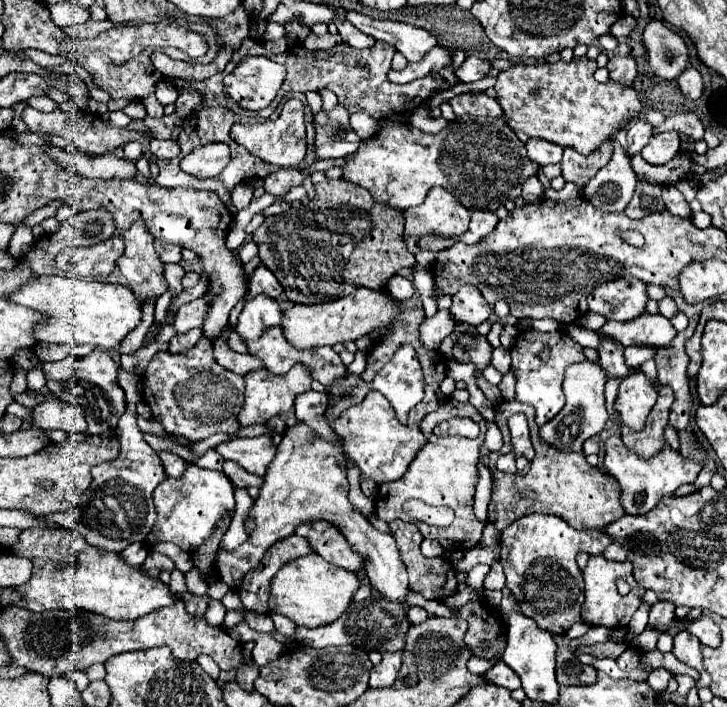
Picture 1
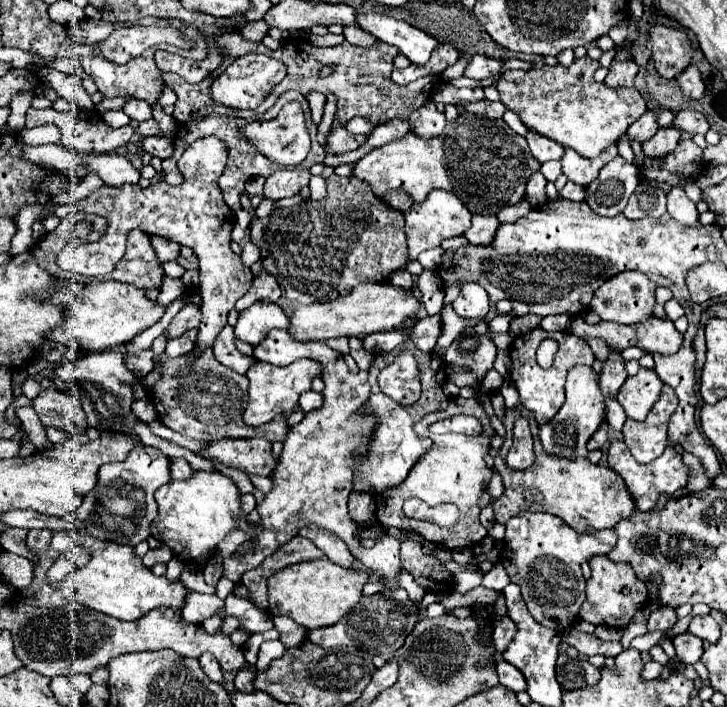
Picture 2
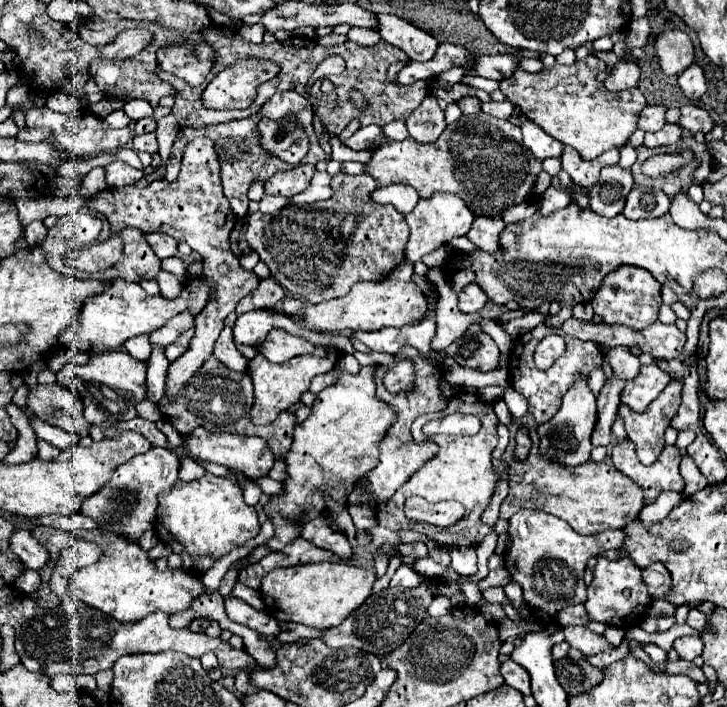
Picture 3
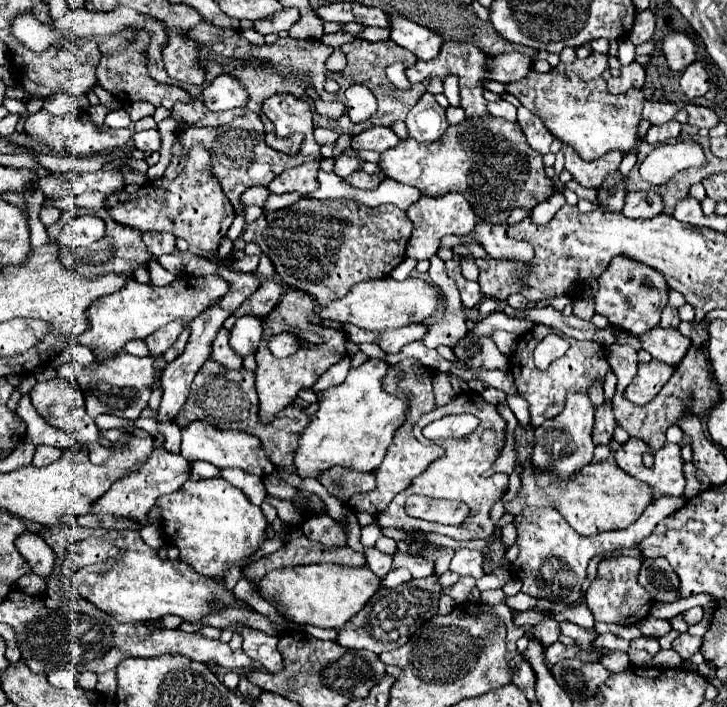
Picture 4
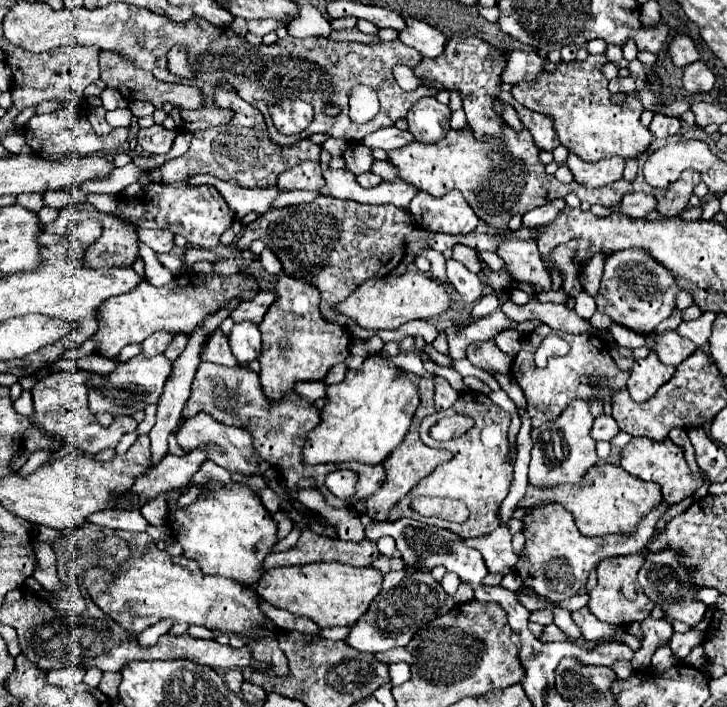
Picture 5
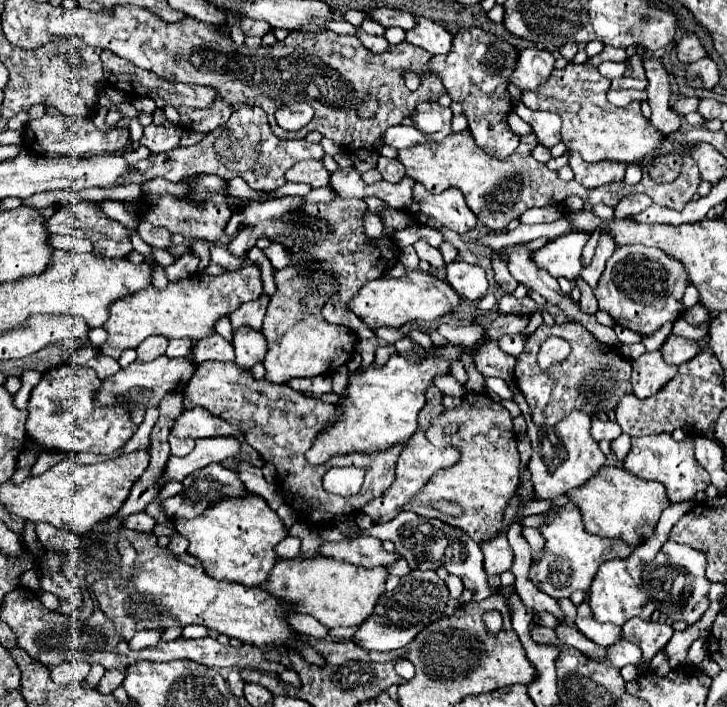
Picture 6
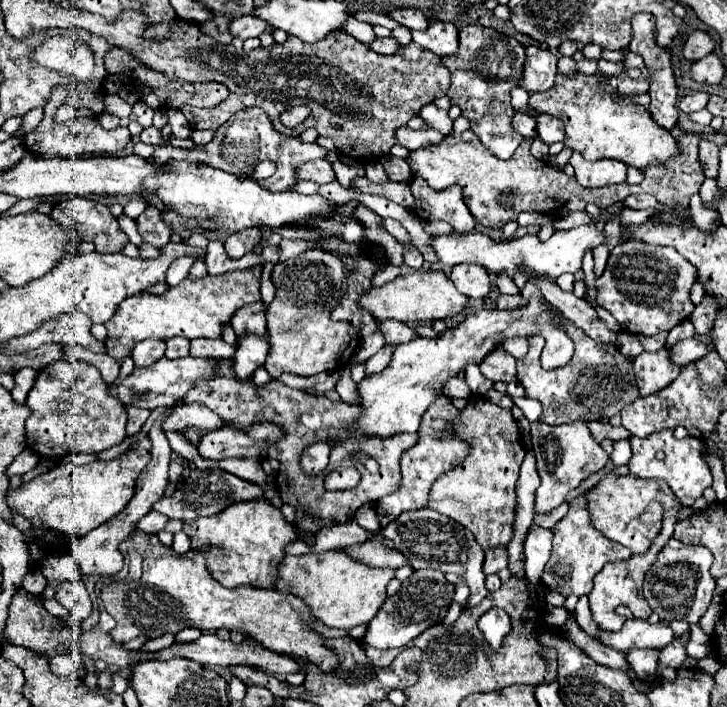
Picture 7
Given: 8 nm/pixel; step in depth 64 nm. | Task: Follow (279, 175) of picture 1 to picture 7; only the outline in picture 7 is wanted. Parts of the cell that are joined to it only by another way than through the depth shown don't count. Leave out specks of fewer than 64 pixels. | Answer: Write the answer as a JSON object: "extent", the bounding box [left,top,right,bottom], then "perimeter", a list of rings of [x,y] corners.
{"extent":[300,158,336,184],"perimeter":[[[322,158],[300,166],[300,180],[314,180],[318,184],[328,184],[336,180],[336,174],[332,170],[332,164],[326,158]]]}

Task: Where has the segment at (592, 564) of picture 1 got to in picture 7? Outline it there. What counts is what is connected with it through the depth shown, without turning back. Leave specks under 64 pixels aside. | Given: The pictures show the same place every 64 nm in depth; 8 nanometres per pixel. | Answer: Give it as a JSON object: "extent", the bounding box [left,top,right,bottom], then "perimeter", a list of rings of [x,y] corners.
{"extent":[588,512,676,630],"perimeter":[[[668,512],[668,516],[664,516],[664,528],[660,530],[660,540],[654,540],[652,544],[652,552],[644,554],[644,556],[636,556],[632,554],[630,560],[626,562],[610,562],[606,564],[594,578],[594,588],[592,592],[588,594],[590,598],[590,610],[592,610],[592,618],[594,622],[602,628],[602,630],[620,630],[622,624],[626,622],[626,616],[620,616],[616,614],[616,606],[624,604],[630,608],[630,612],[634,614],[634,618],[648,618],[652,614],[652,610],[648,608],[648,602],[644,600],[642,596],[642,582],[644,582],[644,576],[648,572],[648,568],[652,566],[652,562],[656,562],[656,554],[658,550],[670,540],[672,532],[674,532],[674,524],[676,524],[676,512]]]}

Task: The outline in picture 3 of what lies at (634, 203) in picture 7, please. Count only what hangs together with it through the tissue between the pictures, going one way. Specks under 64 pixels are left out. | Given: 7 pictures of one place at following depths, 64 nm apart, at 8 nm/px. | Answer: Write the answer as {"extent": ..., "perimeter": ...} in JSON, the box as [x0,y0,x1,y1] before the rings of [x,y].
{"extent":[622,188,670,220],"perimeter":[[[634,188],[628,198],[622,214],[632,220],[640,218],[658,218],[664,216],[670,208],[668,196],[660,188]]]}

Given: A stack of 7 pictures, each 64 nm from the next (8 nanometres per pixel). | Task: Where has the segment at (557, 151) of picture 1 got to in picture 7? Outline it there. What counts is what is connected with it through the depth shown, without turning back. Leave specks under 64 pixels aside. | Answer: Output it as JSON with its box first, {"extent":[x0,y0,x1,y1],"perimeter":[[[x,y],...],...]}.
{"extent":[538,114,564,144],"perimeter":[[[538,114],[538,136],[540,140],[544,140],[546,144],[554,144],[554,142],[562,142],[564,140],[564,124],[562,120],[550,116],[550,114]]]}

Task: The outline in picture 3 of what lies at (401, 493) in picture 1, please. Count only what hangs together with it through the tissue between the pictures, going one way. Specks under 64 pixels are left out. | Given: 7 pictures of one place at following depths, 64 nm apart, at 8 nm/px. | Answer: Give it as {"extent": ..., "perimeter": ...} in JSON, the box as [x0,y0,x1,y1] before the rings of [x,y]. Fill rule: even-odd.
{"extent":[376,392,500,546],"perimeter":[[[460,392],[456,396],[452,396],[448,400],[448,406],[440,412],[432,412],[432,414],[424,414],[420,416],[414,424],[412,424],[412,436],[418,442],[430,440],[428,436],[422,434],[422,424],[434,420],[434,418],[444,418],[448,414],[456,414],[456,412],[464,412],[464,414],[474,414],[480,418],[482,428],[476,436],[432,436],[432,440],[438,444],[438,454],[428,460],[428,464],[424,464],[424,468],[420,468],[420,472],[416,472],[416,476],[412,476],[394,496],[392,500],[386,504],[386,508],[378,508],[376,512],[376,522],[380,526],[386,526],[390,530],[416,530],[426,534],[428,538],[436,540],[438,544],[444,546],[474,546],[478,542],[482,542],[482,538],[492,530],[492,526],[482,522],[482,512],[488,508],[492,494],[500,482],[500,476],[490,472],[492,470],[492,450],[498,444],[498,418],[494,414],[492,404],[484,402],[482,398],[478,398],[476,394],[470,392]],[[408,496],[424,496],[428,502],[440,502],[440,500],[458,500],[466,506],[466,516],[448,528],[438,528],[438,526],[430,526],[426,522],[412,522],[404,516],[404,500]]]}

